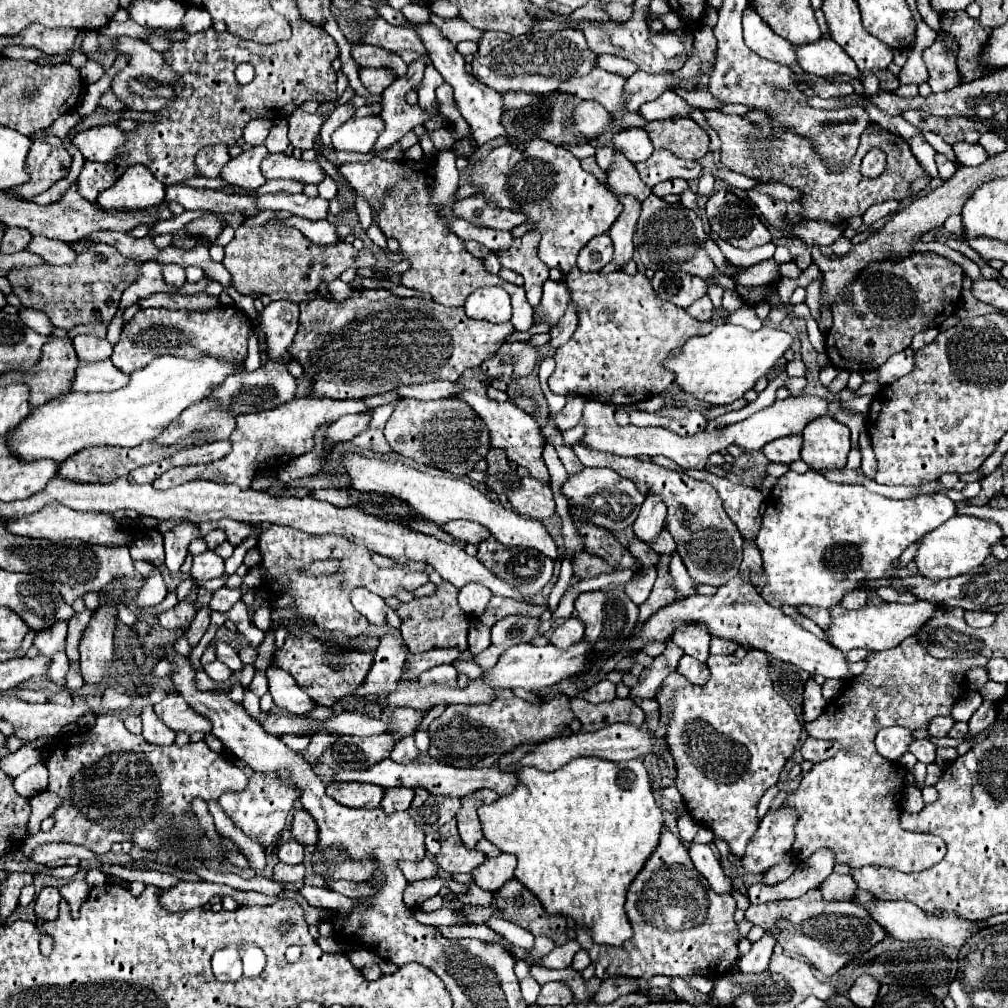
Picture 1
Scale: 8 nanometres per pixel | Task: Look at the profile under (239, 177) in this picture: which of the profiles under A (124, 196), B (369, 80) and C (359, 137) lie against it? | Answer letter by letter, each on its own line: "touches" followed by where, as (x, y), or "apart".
A: apart
B: apart
C: apart

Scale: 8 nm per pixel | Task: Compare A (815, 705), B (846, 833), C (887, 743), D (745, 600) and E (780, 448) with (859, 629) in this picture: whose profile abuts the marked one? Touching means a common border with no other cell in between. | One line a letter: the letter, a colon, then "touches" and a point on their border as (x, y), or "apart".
A: apart
B: touches (891, 648)
C: apart
D: touches (835, 646)
E: apart

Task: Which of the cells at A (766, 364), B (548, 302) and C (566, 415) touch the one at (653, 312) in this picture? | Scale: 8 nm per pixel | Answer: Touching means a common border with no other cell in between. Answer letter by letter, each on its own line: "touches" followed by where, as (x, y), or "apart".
A: touches (683, 345)
B: touches (567, 288)
C: touches (579, 395)

